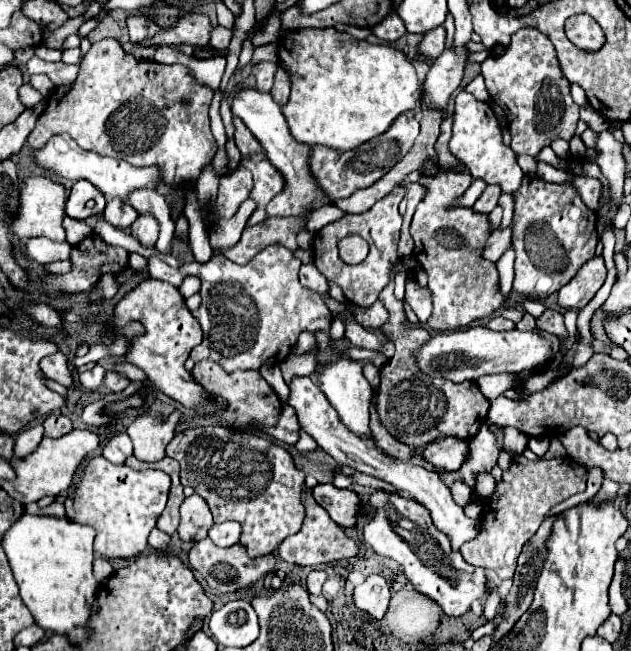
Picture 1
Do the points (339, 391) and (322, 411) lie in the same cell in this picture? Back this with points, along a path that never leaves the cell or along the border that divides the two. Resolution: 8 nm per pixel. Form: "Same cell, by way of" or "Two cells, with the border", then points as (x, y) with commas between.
Two cells, with the border (320, 387), (325, 392), (325, 397), (327, 397), (329, 403), (339, 414), (339, 419), (343, 422), (343, 425), (355, 435)

